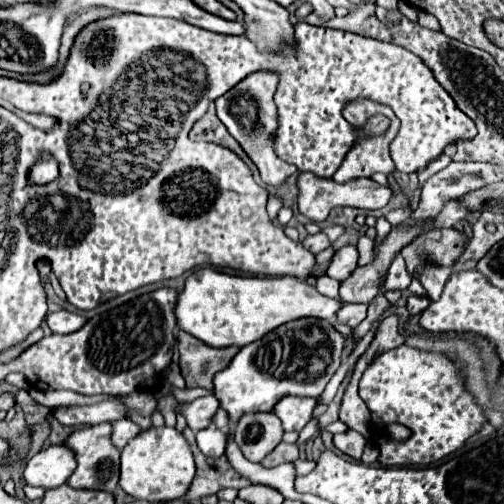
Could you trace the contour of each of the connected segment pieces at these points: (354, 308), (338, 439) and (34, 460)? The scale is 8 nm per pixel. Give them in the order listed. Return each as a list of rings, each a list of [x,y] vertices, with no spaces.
[[[345,303],[345,307],[341,307],[337,311],[337,321],[345,323],[349,327],[357,327],[365,317],[367,317],[367,305],[363,305],[363,303],[355,303],[355,305]]]
[[[345,431],[345,433],[339,433],[339,435],[333,435],[333,443],[339,451],[343,451],[345,455],[353,457],[355,461],[361,459],[361,453],[363,453],[363,447],[367,445],[365,437],[359,435],[357,431]]]
[[[51,445],[29,459],[23,475],[27,485],[55,489],[55,487],[61,487],[71,477],[75,467],[77,463],[69,447]]]

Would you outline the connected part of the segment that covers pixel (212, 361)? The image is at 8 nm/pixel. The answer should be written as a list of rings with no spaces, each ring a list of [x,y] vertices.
[[[179,331],[179,367],[181,375],[187,381],[187,387],[205,387],[213,389],[213,375],[229,365],[229,361],[239,351],[237,347],[213,349],[199,339]]]

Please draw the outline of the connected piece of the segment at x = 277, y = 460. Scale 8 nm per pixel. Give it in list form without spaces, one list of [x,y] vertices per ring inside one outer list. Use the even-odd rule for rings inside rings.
[[[281,443],[279,447],[275,447],[275,451],[273,453],[269,453],[265,459],[263,459],[263,467],[275,467],[275,465],[281,465],[281,461],[283,463],[291,463],[291,461],[295,461],[299,457],[299,447],[293,443],[293,445],[289,445],[289,443]]]

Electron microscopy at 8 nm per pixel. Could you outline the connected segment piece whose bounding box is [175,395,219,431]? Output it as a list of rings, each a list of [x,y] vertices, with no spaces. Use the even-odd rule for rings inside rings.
[[[205,395],[205,397],[191,401],[191,403],[185,403],[183,407],[179,405],[175,411],[183,411],[187,425],[193,431],[199,431],[199,429],[211,425],[211,417],[217,411],[217,407],[219,407],[219,401],[215,399],[215,395]]]

